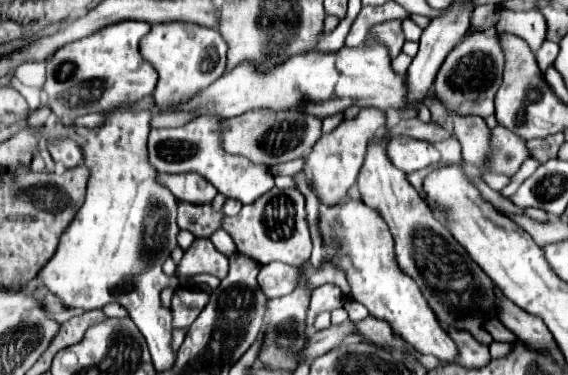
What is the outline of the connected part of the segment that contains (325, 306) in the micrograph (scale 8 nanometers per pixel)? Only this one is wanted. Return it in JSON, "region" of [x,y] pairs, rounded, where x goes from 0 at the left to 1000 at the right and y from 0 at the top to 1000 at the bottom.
{"region":[[[570,757],[563,768],[556,768],[549,779],[549,805],[546,805],[546,827],[542,827],[542,875],[553,859],[553,843],[560,832],[585,832],[595,821],[602,821],[607,811],[607,792],[599,779],[595,763],[588,757]]]}

